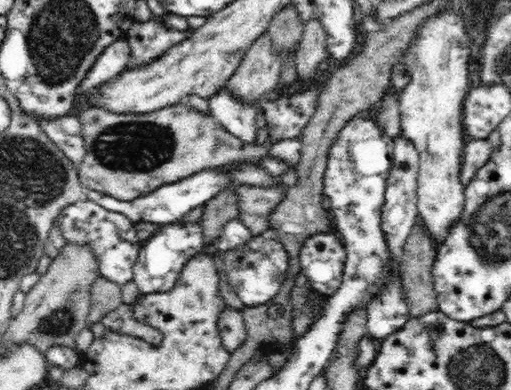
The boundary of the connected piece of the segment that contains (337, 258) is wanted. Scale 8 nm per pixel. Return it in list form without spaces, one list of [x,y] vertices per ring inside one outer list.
[[[334,232],[310,236],[300,249],[300,268],[315,293],[329,296],[341,286],[346,250]]]

